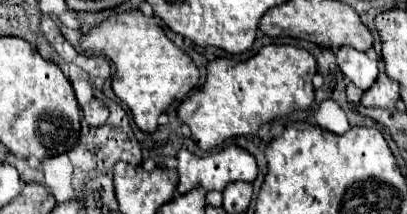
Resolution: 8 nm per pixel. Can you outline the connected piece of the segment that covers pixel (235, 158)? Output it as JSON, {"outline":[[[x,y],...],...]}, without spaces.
{"outline":[[[231,144],[219,152],[215,152],[213,156],[205,156],[205,158],[199,158],[191,152],[187,152],[185,148],[179,150],[177,154],[177,160],[179,160],[179,194],[185,194],[197,186],[203,186],[205,190],[223,190],[229,182],[235,182],[235,180],[245,180],[245,182],[253,182],[257,178],[257,162],[255,162],[255,156],[249,154],[247,150]]]}

